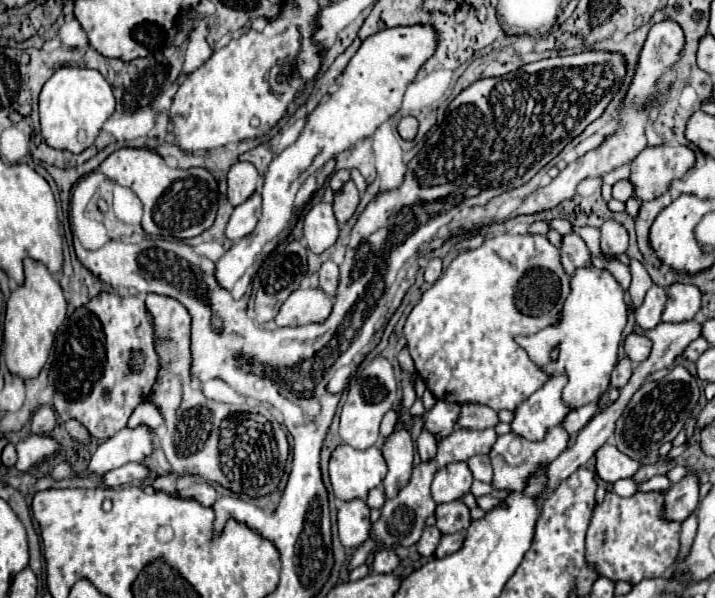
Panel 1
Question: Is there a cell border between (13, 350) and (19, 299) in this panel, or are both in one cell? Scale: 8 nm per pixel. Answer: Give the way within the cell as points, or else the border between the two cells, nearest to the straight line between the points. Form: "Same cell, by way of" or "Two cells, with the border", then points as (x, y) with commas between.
Same cell, by way of (17, 324)

